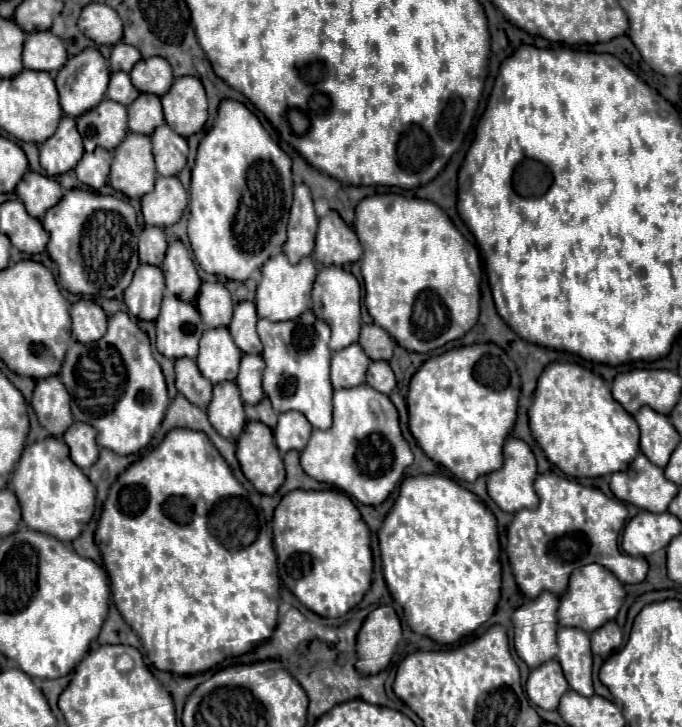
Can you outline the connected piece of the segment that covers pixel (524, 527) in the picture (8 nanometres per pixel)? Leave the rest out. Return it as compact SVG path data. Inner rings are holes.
M553 471L540 474L534 482L534 490L540 496L540 504L536 510L518 510L514 514L514 520L508 526L506 546L516 584L526 598L538 598L544 590L556 596L564 594L572 570L586 566L588 562L608 566L622 584L638 584L646 578L648 562L618 548L618 536L628 520L628 510L622 502L608 498L598 488L582 486Z

